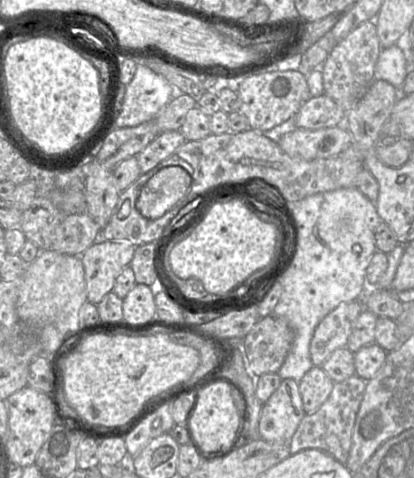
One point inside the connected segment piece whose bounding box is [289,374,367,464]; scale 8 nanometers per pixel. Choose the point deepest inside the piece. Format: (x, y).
(329, 429)

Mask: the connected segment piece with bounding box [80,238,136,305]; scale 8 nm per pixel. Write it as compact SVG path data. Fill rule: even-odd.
M98 239L80 257L85 270L87 300L97 305L113 290L116 278L130 266L135 246L127 241Z

